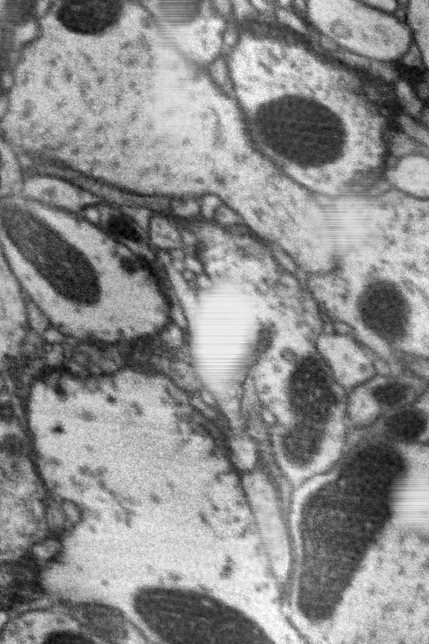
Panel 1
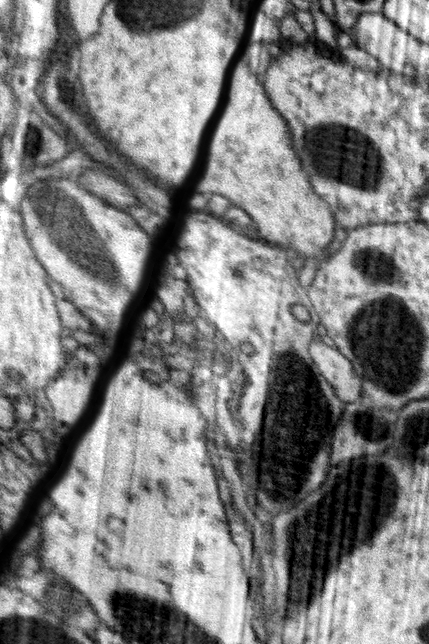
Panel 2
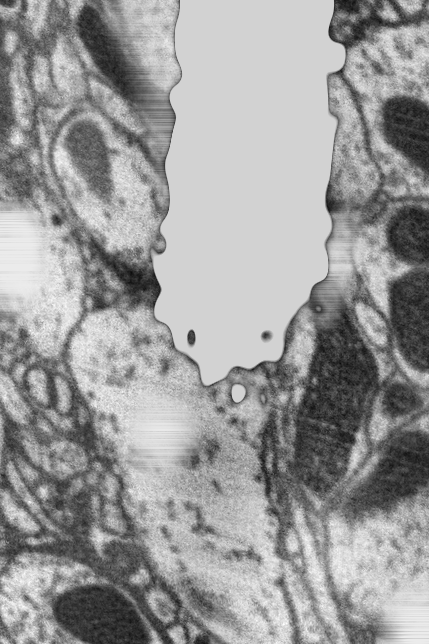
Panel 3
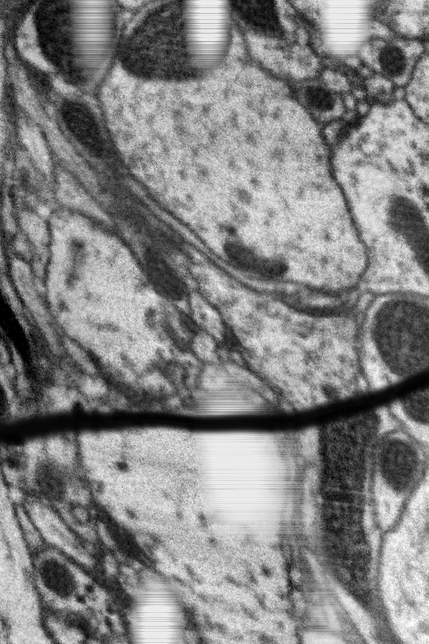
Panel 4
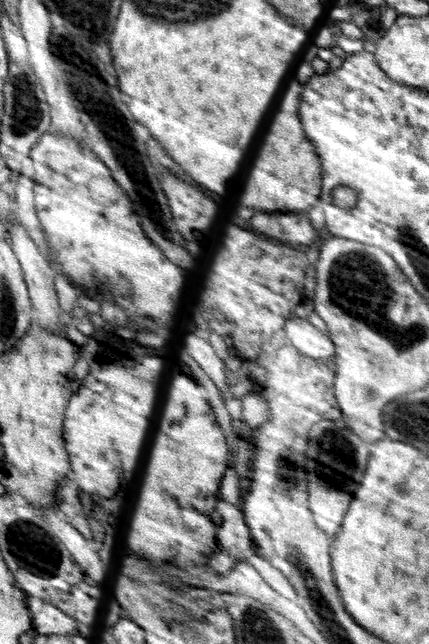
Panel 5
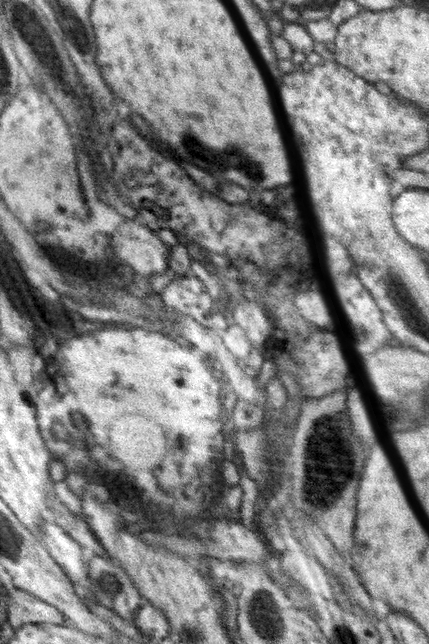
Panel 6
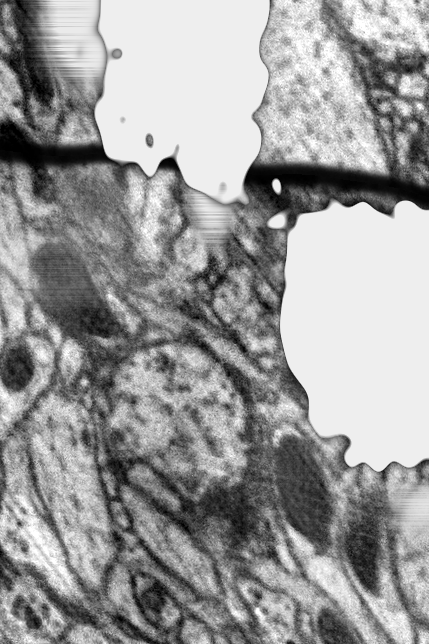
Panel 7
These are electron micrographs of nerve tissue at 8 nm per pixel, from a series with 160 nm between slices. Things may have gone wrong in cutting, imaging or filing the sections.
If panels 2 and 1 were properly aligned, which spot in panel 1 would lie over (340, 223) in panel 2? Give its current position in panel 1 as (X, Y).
(326, 202)

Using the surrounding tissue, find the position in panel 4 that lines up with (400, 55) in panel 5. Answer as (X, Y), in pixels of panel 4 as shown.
(427, 99)

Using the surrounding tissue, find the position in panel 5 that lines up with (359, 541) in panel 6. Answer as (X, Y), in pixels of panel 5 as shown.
(353, 560)

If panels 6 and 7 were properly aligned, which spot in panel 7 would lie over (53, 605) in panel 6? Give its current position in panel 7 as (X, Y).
(93, 625)

